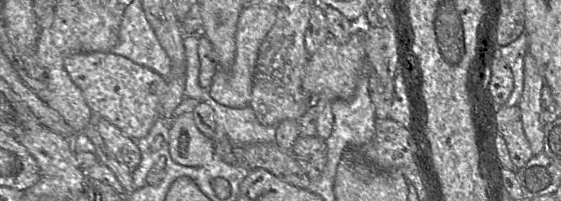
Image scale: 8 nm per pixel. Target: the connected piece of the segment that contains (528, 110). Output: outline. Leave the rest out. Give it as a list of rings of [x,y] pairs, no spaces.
[[[526,53],[524,58],[523,91],[517,106],[520,109],[524,134],[533,155],[543,153],[544,125],[540,122],[542,89],[545,79],[535,58]]]

